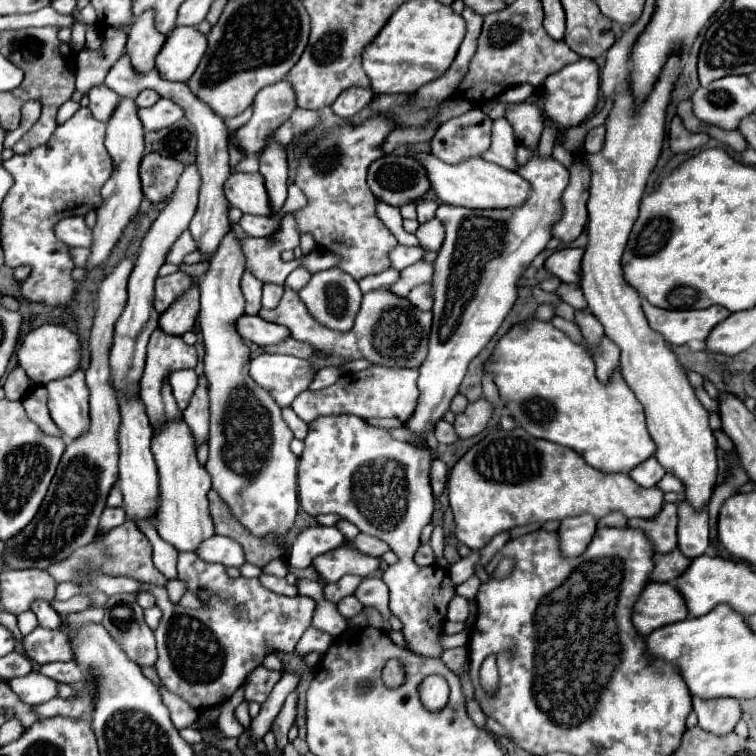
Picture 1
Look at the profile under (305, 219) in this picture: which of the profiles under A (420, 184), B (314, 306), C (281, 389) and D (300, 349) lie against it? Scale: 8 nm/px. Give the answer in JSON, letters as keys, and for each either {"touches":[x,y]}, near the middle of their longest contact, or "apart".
{"A":{"touches":[366,178]},"B":{"touches":[347,273]},"C":"apart","D":"apart"}

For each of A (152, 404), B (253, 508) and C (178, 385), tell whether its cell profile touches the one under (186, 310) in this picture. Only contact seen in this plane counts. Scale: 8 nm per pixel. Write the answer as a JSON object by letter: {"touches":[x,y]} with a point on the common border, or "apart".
{"A":{"touches":[169,333]},"B":{"touches":[199,302]},"C":"apart"}

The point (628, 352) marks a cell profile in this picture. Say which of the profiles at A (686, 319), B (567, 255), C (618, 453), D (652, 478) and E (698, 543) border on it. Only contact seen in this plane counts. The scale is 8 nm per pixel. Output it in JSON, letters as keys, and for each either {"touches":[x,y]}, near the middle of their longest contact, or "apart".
{"A":{"touches":[651,326]},"B":{"touches":[580,266]},"C":{"touches":[642,408]},"D":{"touches":[660,463]},"E":{"touches":[692,505]}}

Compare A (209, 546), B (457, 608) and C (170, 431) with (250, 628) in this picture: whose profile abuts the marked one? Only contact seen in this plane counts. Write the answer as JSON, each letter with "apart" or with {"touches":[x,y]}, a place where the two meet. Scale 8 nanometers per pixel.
{"A":{"touches":[209,562]},"B":"apart","C":{"touches":[187,551]}}

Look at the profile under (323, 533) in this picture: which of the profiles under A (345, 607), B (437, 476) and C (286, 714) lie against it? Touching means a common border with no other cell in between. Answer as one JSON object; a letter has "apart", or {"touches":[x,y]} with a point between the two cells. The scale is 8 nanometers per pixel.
{"A":"apart","B":"apart","C":"apart"}

